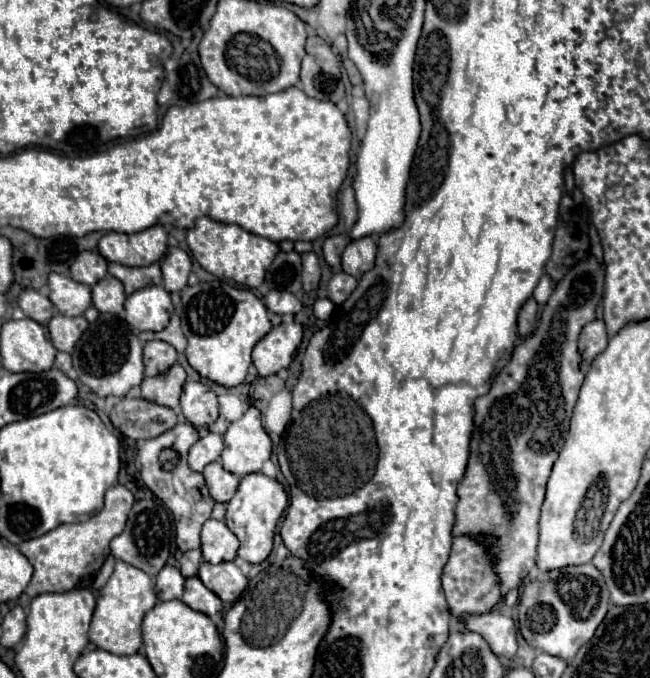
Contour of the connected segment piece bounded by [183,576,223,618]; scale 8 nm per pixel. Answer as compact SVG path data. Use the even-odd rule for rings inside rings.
M197 576L185 580L183 602L187 606L191 606L193 610L203 612L203 614L207 614L211 618L215 618L221 612L221 608L223 608L223 602L219 600L219 596L213 594L209 588L205 588L203 582Z

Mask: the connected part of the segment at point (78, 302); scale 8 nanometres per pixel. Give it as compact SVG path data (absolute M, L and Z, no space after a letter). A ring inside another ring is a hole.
M49 274L49 300L65 316L83 316L91 306L91 288L63 274Z

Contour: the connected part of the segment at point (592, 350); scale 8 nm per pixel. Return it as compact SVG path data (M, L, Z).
M595 318L589 324L585 324L585 328L579 334L579 352L583 356L585 372L591 366L593 358L607 348L607 342L609 342L609 336L607 336L607 328L605 328L603 320Z

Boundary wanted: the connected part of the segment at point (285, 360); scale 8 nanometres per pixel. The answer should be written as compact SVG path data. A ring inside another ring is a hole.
M283 322L263 336L253 348L253 364L259 376L271 376L281 368L287 368L301 344L301 338L303 326L299 322Z

